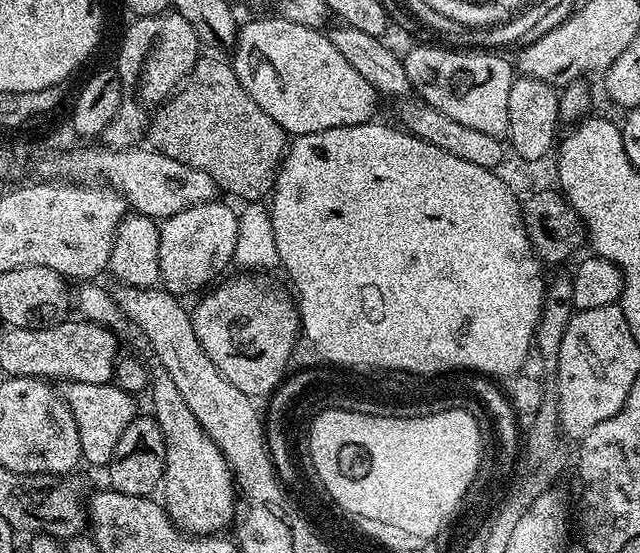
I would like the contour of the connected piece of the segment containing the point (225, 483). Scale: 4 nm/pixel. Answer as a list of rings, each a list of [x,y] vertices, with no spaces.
[[[160,366],[154,367],[151,372],[151,393],[153,392],[153,409],[151,415],[159,422],[159,430],[163,430],[165,439],[165,478],[163,481],[163,507],[172,518],[174,524],[182,532],[190,533],[194,536],[211,536],[224,533],[225,527],[232,525],[235,520],[235,513],[239,508],[239,492],[235,487],[235,477],[229,464],[225,460],[225,455],[219,450],[219,446],[199,426],[195,414],[183,402],[181,392],[175,390],[171,382],[171,374],[163,370]]]

